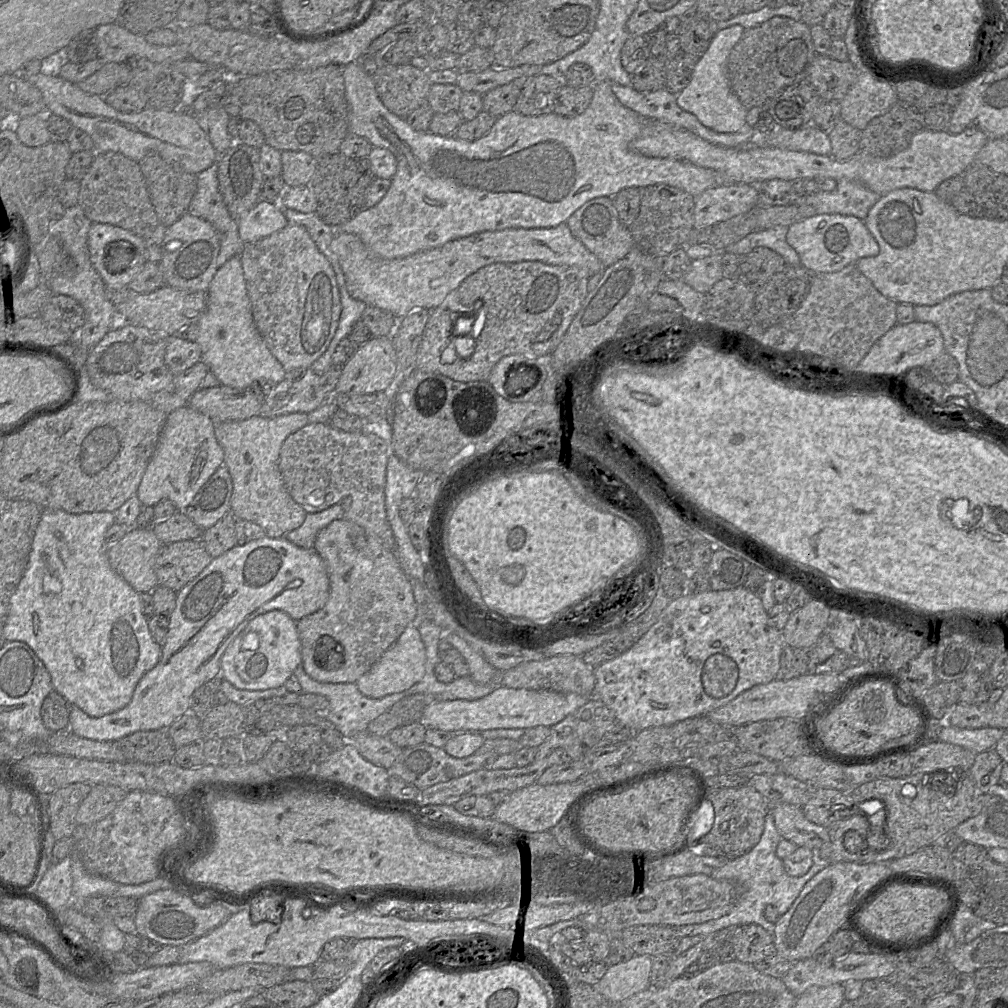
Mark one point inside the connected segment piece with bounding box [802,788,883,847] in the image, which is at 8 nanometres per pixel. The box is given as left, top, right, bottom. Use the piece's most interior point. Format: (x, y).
(826, 806)

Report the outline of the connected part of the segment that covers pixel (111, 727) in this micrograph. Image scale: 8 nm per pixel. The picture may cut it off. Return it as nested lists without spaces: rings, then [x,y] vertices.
[[[269,536],[235,545],[213,558],[200,574],[177,591],[176,606],[169,617],[167,634],[161,645],[161,658],[140,678],[130,702],[101,717],[89,716],[79,707],[70,705],[68,728],[80,737],[99,741],[116,741],[136,731],[167,729],[179,717],[190,712],[190,698],[198,687],[215,676],[221,676],[221,656],[250,620],[268,611],[280,610],[298,621],[321,609],[329,598],[329,591],[326,566],[313,548],[301,548],[285,537]]]

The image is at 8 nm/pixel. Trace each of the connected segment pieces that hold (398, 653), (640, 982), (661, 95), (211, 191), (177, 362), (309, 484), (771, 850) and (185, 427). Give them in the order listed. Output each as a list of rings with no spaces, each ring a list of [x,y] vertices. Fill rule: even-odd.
[[[408,625],[398,639],[383,653],[376,663],[357,681],[359,691],[370,698],[402,692],[422,680],[425,675],[426,651],[418,629]]]
[[[635,954],[627,961],[609,965],[595,985],[599,993],[613,1003],[620,1003],[650,986],[652,957]]]
[[[612,83],[612,91],[623,106],[636,112],[644,119],[659,120],[676,125],[678,127],[687,129],[697,134],[701,138],[719,146],[750,146],[750,141],[755,134],[754,128],[749,126],[747,123],[740,131],[735,133],[720,133],[706,127],[694,114],[682,109],[677,103],[677,94],[669,91],[666,88],[651,92],[641,92],[635,90],[632,86],[623,86],[617,83]]]
[[[218,163],[196,174],[197,189],[188,213],[209,222],[219,236],[218,268],[235,255],[240,255],[243,243],[238,233],[238,222],[228,211],[219,189]]]
[[[166,336],[165,363],[174,376],[181,374],[201,359],[201,348],[196,341]]]
[[[308,423],[284,441],[280,450],[279,470],[286,490],[307,513],[320,512],[339,503],[345,497],[351,497],[352,504],[344,511],[342,518],[364,527],[383,547],[396,553],[396,542],[385,510],[384,489],[389,455],[386,441],[372,430],[349,433],[329,424]]]
[[[769,811],[765,817],[765,823],[764,823],[764,830],[761,835],[761,838],[759,842],[748,852],[744,853],[741,856],[735,857],[733,859],[730,859],[726,864],[724,864],[722,867],[715,869],[712,874],[710,875],[712,878],[715,879],[726,879],[730,881],[736,881],[737,884],[740,885],[740,897],[736,901],[736,904],[734,907],[725,915],[721,916],[718,919],[710,920],[704,923],[699,924],[690,924],[690,925],[683,925],[683,926],[677,926],[673,927],[675,928],[676,932],[678,933],[679,937],[684,936],[694,936],[694,935],[709,935],[714,934],[718,932],[721,929],[724,928],[735,928],[739,925],[744,924],[757,924],[762,926],[766,931],[768,931],[772,937],[775,930],[775,923],[768,921],[764,917],[764,909],[767,905],[773,905],[777,908],[780,916],[785,914],[792,903],[795,901],[795,899],[800,894],[802,888],[804,885],[818,872],[820,872],[826,865],[829,865],[831,863],[823,863],[817,859],[816,854],[816,861],[813,863],[813,865],[810,867],[810,869],[807,871],[806,874],[798,877],[792,877],[789,876],[783,866],[783,861],[776,855],[776,848],[781,840],[781,837],[775,827],[774,818],[772,813]]]
[[[189,405],[168,414],[136,492],[142,505],[154,506],[161,500],[169,500],[177,510],[184,510],[191,503],[200,488],[224,464],[224,451],[217,441],[214,426],[209,416]]]

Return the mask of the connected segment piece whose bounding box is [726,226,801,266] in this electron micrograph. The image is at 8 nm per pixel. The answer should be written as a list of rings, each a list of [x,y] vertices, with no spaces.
[[[776,226],[767,229],[758,229],[738,242],[726,248],[726,251],[738,256],[744,256],[758,247],[766,247],[779,253],[787,265],[801,265],[800,257],[796,250],[787,242],[789,226]]]

